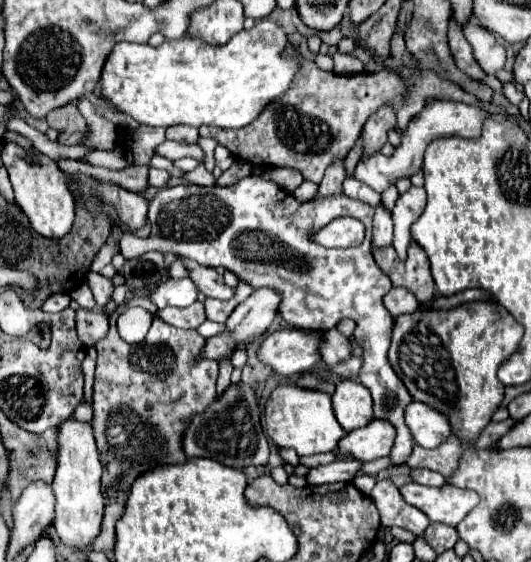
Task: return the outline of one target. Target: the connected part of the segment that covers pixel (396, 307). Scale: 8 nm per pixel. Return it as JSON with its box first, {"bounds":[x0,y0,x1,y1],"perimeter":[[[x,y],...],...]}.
{"bounds":[384,289,418,319],"perimeter":[[[390,289],[390,293],[384,297],[384,307],[390,311],[392,319],[396,319],[402,313],[412,313],[418,309],[416,297],[408,289]]]}

